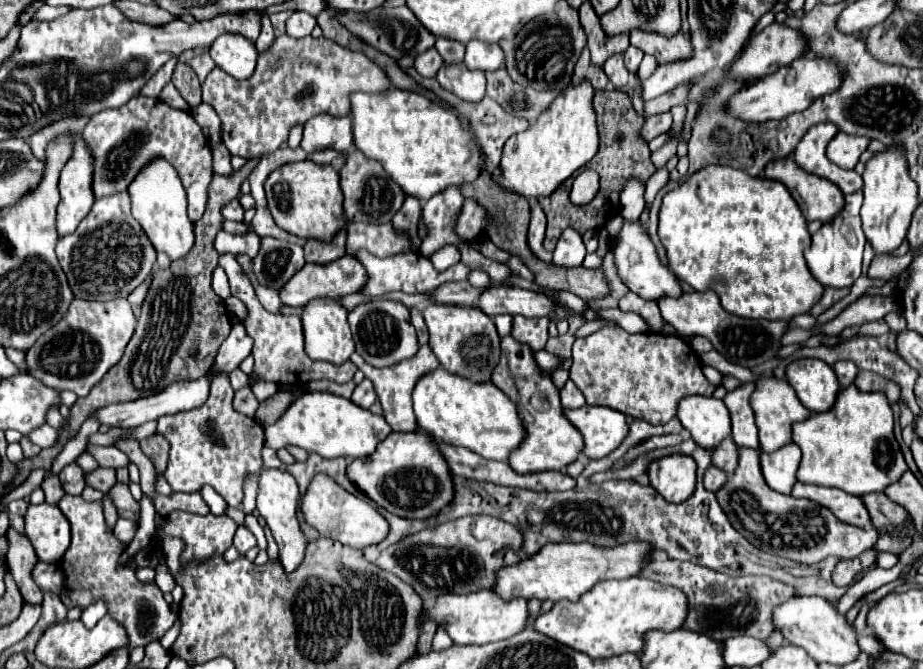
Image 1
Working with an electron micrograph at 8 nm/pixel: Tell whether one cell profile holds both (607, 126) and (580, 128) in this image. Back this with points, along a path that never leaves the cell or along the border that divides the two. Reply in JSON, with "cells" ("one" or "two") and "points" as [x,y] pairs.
{"cells":"two","points":[[586,167],[587,163],[599,152],[600,143],[595,110],[592,104],[594,92]]}

